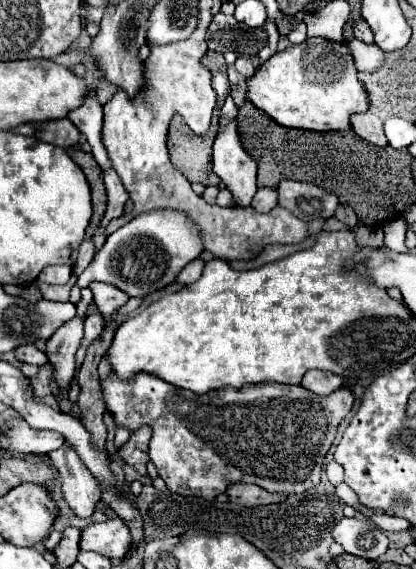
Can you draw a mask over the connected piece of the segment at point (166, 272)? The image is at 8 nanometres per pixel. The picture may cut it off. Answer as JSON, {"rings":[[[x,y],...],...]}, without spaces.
{"rings":[[[147,211],[145,215],[139,215],[119,227],[105,239],[103,247],[95,253],[93,261],[79,275],[77,285],[89,287],[89,283],[93,281],[103,281],[121,289],[129,297],[145,297],[153,291],[165,289],[175,281],[175,277],[187,263],[191,263],[203,253],[203,239],[199,233],[201,231],[187,217],[187,213],[183,215],[183,211]]]}

